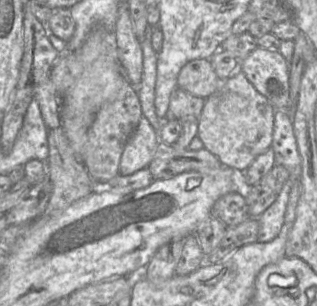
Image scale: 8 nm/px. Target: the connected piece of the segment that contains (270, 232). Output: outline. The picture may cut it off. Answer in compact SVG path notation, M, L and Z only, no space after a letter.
M289 177L287 181L284 183L275 201L261 214L261 216L259 216L258 218L259 233L258 233L257 241L269 242L273 240L276 236L278 236L284 222L285 211L286 211L288 199L289 199L289 193L294 181L300 181L300 180L294 180L294 179L291 179L291 177Z

